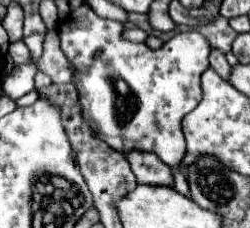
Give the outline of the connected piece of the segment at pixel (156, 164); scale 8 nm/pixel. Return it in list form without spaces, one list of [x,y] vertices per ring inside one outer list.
[[[131,149],[127,155],[127,161],[137,177],[137,183],[145,185],[173,185],[171,167],[165,165],[155,153],[151,151],[139,151]]]

